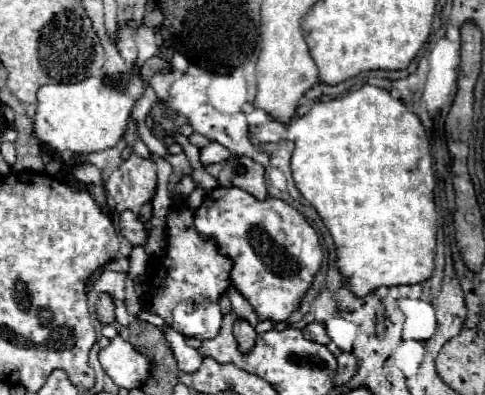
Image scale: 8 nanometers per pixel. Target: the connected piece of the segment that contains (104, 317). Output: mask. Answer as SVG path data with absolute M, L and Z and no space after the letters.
M100 294L98 302L96 302L96 318L102 324L116 322L116 316L114 316L114 298L110 294Z

